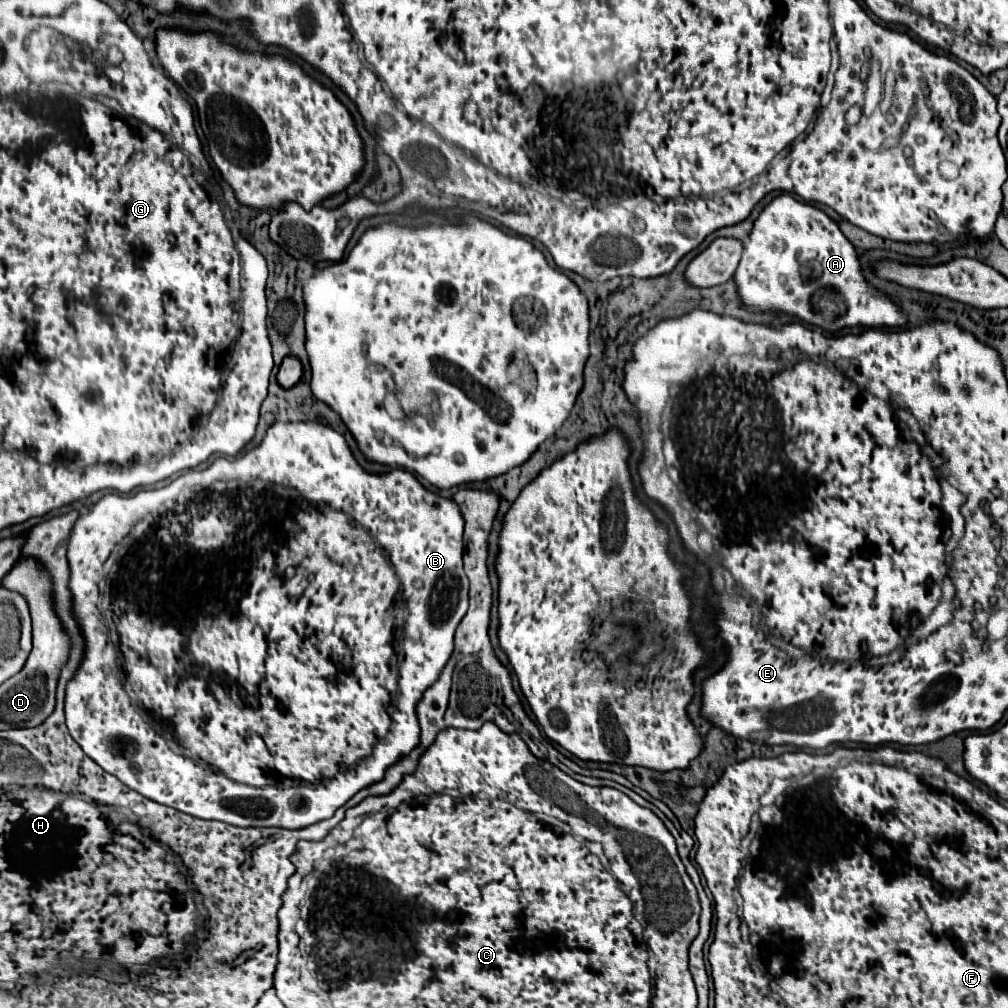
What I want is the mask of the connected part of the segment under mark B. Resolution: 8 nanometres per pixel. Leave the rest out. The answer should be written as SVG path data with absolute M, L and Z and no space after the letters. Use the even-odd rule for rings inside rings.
M275 422L275 424L267 430L263 442L261 442L259 446L255 446L253 450L247 452L243 451L233 458L227 458L221 454L214 454L201 464L201 466L198 465L196 468L190 468L189 471L183 472L180 476L179 473L177 473L155 485L149 486L147 489L141 489L133 495L105 495L97 502L97 506L93 506L85 516L79 516L79 518L77 518L77 522L75 522L75 526L73 526L71 534L69 534L67 562L69 562L69 570L71 570L71 576L69 576L69 592L71 592L71 600L73 600L73 616L77 618L77 626L79 626L81 636L83 636L83 640L85 640L85 652L83 652L81 664L77 666L73 678L67 682L67 700L65 700L67 726L69 726L69 732L71 732L71 736L75 738L75 742L83 748L83 752L85 752L91 760L95 760L105 772L117 776L117 778L119 778L123 784L127 784L131 790L143 794L143 796L149 798L149 800L157 800L159 804L165 804L165 806L169 806L169 808L175 808L175 810L179 810L179 812L185 812L185 814L189 814L189 816L195 816L195 818L201 818L201 820L219 820L219 822L227 822L227 824L241 826L241 828L251 828L251 826L275 826L275 828L299 830L299 828L305 828L305 826L309 826L309 824L319 822L319 820L331 818L336 810L342 807L353 794L357 794L359 790L363 790L363 788L367 788L367 786L371 786L371 784L383 780L385 770L387 770L389 766L397 764L403 756L407 756L413 748L419 746L419 742L421 742L421 740L419 740L421 728L419 728L419 722L417 722L415 704L423 698L423 692L439 680L439 676L441 676L441 672L443 672L443 668L445 668L445 664L447 664L451 652L453 652L453 634L455 634L455 630L457 630L457 626L459 626L459 622L461 622L461 618L465 616L467 606L469 606L469 600L467 600L469 580L467 580L467 576L465 576L465 572L463 572L463 560L461 560L461 558L463 558L463 542L461 542L461 538L463 538L463 518L461 518L461 512L457 510L457 504L455 504L453 500L447 500L447 498L441 498L441 496L429 492L427 488L423 488L423 486L417 482L417 478L415 478L413 474L409 474L409 472L405 472L405 470L393 470L393 472L389 472L389 474L370 474L369 472L366 472L359 466L357 460L353 458L349 446L347 446L347 442L345 442L345 438L343 438L339 432L335 432L333 428L315 424L315 422ZM277 484L291 486L291 488L299 490L305 498L309 498L311 502L317 502L317 508L315 508L315 504L305 502L305 500L295 502L295 492L293 492L291 488L283 488L283 486L277 486ZM363 526L369 526L369 530L373 532L373 536L371 536L369 530L363 528ZM101 528L109 528L109 534L105 534ZM399 588L401 588L401 598L403 598L403 602L405 602L405 606L407 606L407 618L405 618L405 626L403 626L403 632L405 632L405 634L403 634L403 640L401 640L401 652L397 652L397 648L395 648L395 608L393 608L393 604L395 604L395 600L397 600L397 594L399 594ZM399 690L400 699L398 699L397 702ZM173 732L175 732L177 744L179 744L181 750L183 750L181 754L183 754L185 758L181 758L181 754L177 754L177 752L173 752L173 748L169 748L169 744L173 746Z

